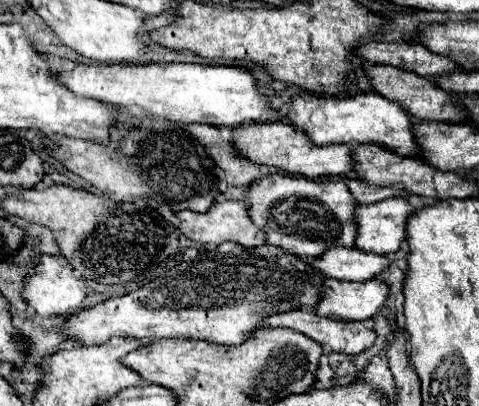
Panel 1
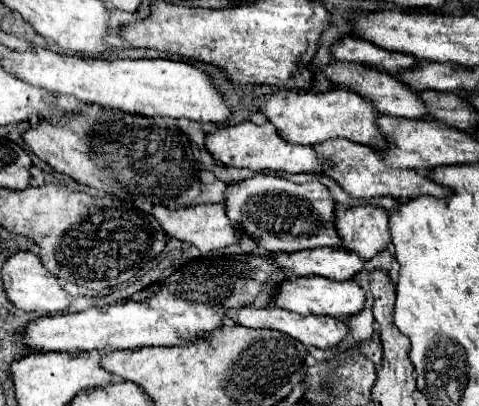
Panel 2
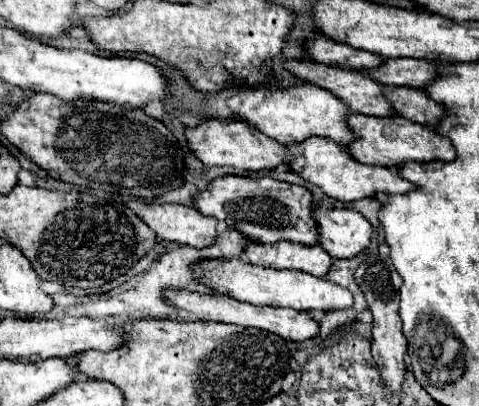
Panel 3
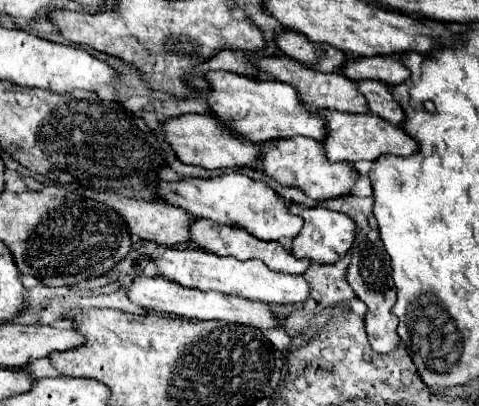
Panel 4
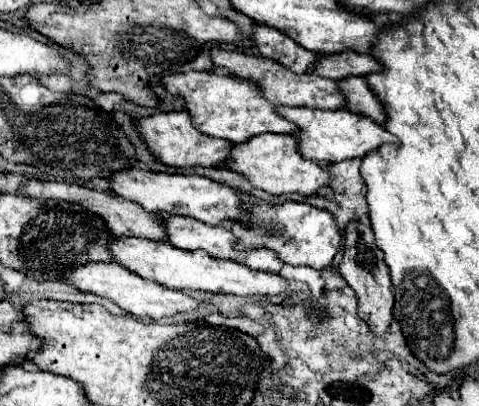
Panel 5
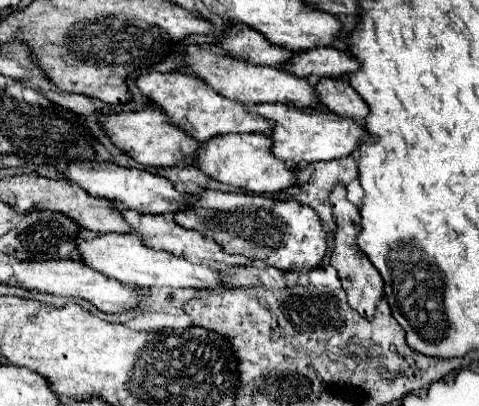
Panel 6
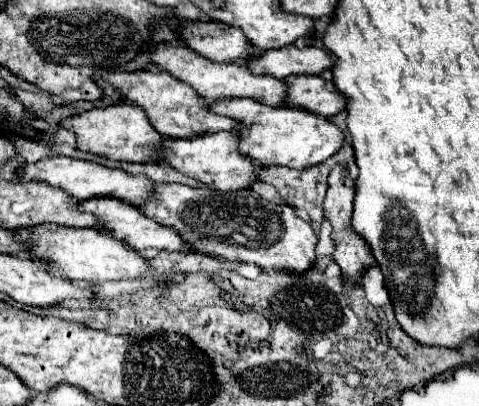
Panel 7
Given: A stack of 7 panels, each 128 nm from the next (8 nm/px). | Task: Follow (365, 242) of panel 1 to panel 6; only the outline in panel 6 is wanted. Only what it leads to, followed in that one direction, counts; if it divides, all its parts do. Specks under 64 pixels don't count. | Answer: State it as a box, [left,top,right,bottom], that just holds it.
[172,188,326,270]

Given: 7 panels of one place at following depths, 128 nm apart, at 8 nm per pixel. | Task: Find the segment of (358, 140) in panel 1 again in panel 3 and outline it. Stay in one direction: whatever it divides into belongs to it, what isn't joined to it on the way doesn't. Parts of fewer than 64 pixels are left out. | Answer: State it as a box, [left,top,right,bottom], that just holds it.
[228,84,354,146]

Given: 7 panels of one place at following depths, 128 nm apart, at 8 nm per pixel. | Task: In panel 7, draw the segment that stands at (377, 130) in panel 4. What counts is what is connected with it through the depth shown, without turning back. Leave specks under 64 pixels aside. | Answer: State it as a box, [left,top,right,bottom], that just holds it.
[208,98,344,170]

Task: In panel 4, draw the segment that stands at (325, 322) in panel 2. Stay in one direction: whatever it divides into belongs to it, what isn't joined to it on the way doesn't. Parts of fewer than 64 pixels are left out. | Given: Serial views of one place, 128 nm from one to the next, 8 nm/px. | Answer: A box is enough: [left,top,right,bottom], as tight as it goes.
[122,276,282,328]

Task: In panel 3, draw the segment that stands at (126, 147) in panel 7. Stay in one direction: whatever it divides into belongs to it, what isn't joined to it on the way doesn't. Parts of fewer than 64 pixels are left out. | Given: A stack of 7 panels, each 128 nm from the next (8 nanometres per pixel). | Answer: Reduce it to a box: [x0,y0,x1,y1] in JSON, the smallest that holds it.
[184,118,290,172]

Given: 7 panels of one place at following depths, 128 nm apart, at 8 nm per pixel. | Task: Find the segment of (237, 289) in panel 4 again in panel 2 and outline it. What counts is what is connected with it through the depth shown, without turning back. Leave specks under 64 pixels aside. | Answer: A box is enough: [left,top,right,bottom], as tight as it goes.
[272,276,364,320]

